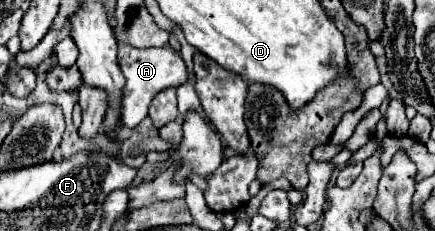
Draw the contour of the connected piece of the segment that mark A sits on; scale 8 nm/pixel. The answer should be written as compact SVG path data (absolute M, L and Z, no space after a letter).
M162 46L162 48L148 48L148 50L138 50L132 48L126 58L120 60L122 74L126 76L126 86L122 94L122 124L128 128L134 128L138 122L142 122L148 116L148 106L152 98L166 88L178 88L184 82L188 82L188 68L182 60L182 54L172 50L172 46Z

